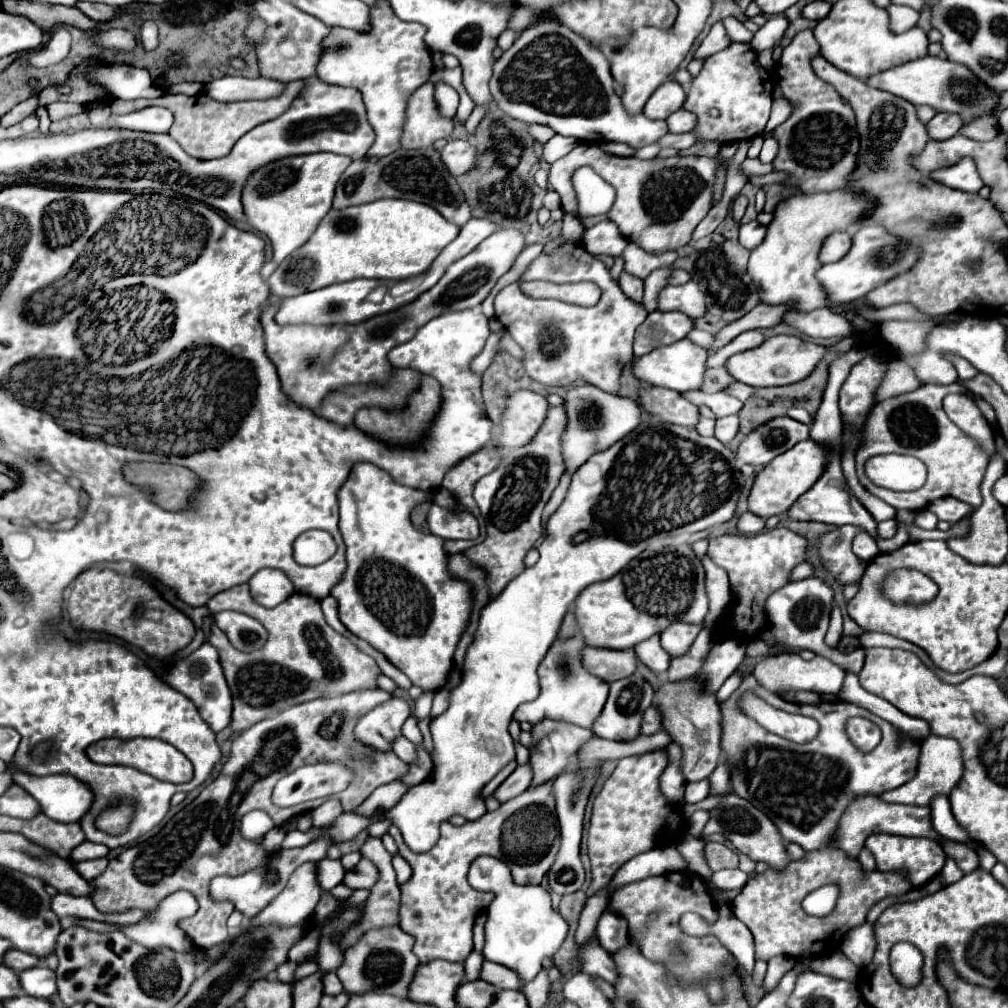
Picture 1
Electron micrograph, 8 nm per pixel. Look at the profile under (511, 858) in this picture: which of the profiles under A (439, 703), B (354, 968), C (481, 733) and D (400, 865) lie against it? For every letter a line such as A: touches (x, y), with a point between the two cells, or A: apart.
A: apart
B: touches (413, 942)
C: touches (410, 848)
D: touches (409, 865)

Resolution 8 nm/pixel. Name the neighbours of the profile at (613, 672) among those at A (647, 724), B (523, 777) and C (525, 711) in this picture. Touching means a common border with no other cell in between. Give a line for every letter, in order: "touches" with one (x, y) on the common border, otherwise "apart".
A: apart
B: apart
C: touches (588, 671)

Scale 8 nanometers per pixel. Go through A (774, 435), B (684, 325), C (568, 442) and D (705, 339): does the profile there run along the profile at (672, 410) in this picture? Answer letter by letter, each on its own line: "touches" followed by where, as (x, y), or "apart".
A: apart
B: apart
C: touches (641, 406)
D: apart

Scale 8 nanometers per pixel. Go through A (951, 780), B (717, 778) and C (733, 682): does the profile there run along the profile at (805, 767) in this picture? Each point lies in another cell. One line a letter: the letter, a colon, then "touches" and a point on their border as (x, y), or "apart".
A: touches (912, 777)
B: touches (727, 773)
C: touches (735, 690)

